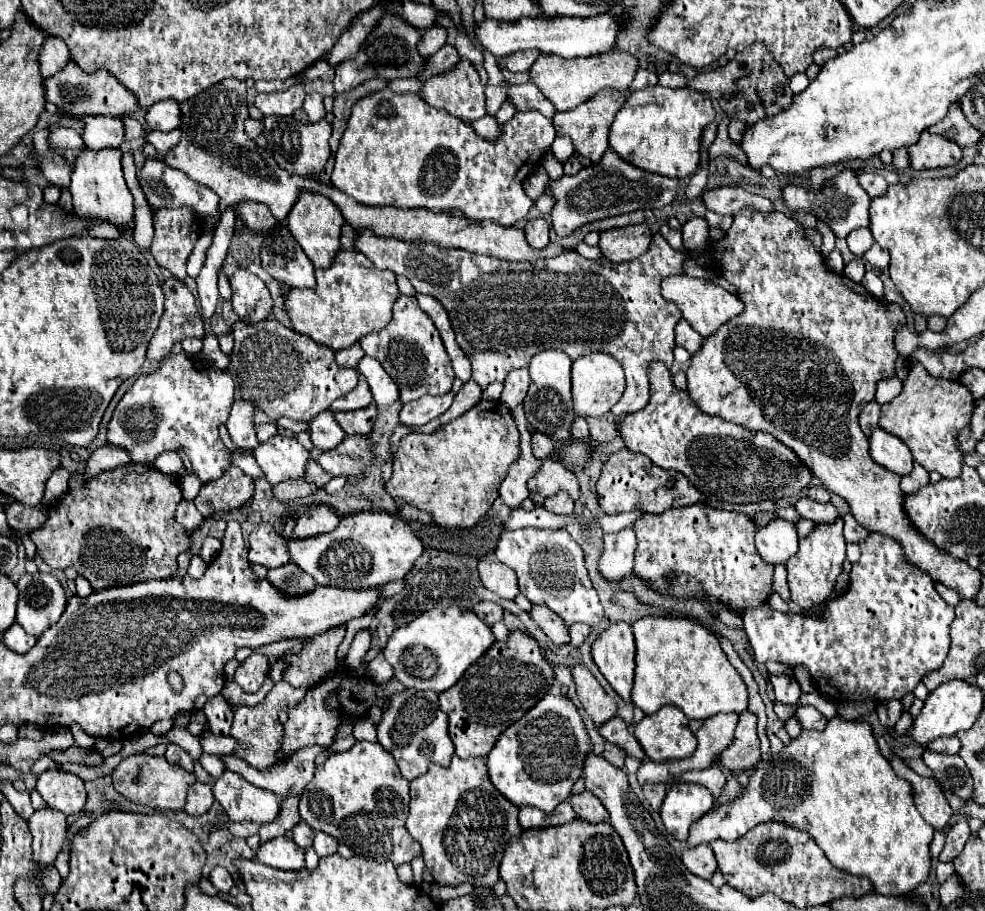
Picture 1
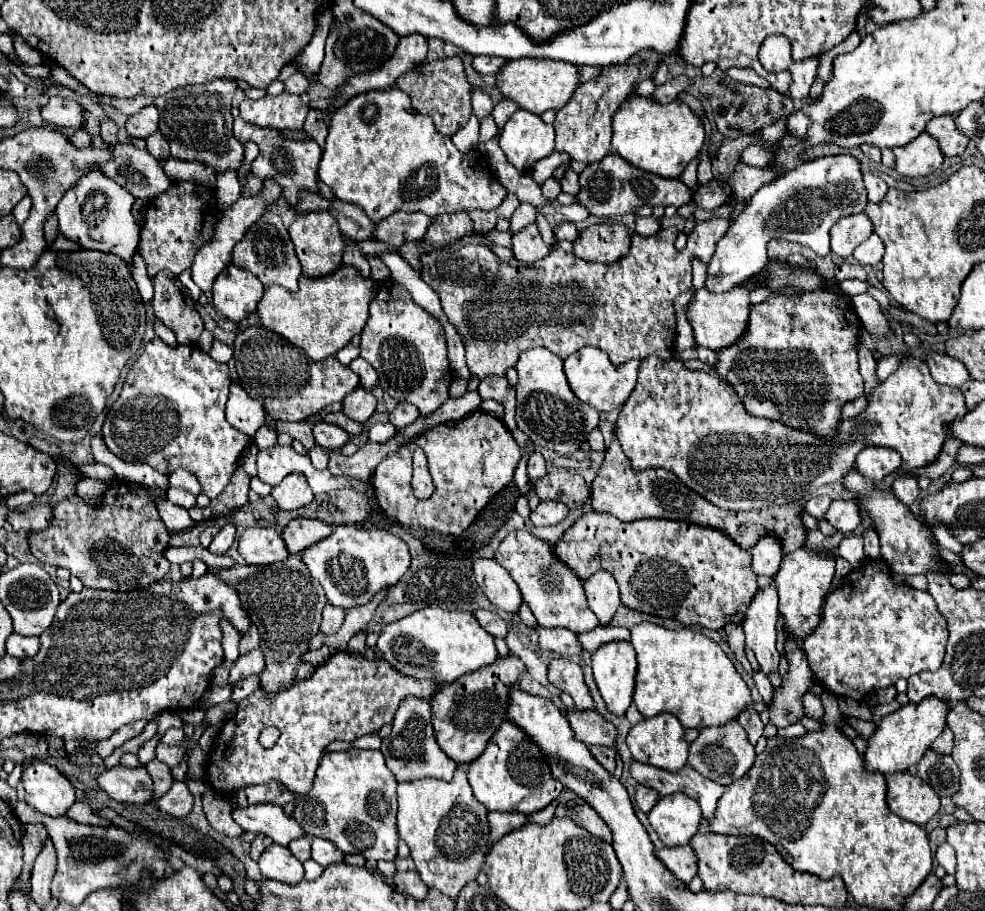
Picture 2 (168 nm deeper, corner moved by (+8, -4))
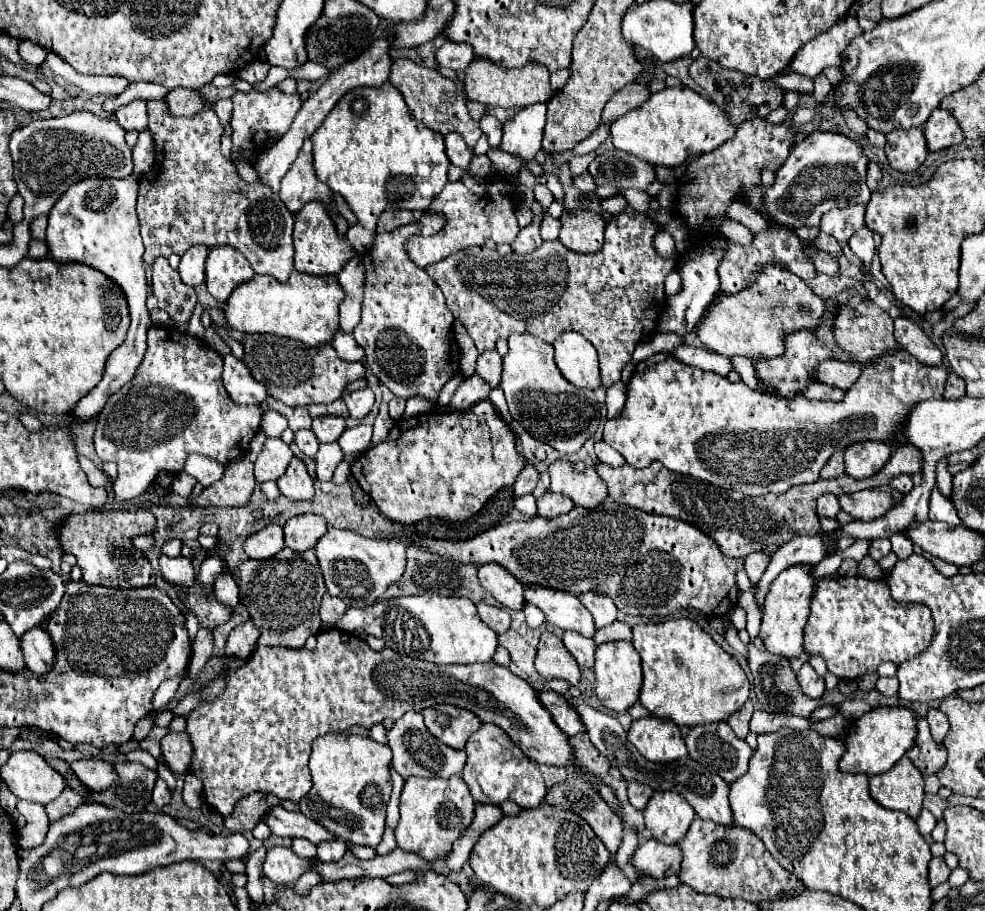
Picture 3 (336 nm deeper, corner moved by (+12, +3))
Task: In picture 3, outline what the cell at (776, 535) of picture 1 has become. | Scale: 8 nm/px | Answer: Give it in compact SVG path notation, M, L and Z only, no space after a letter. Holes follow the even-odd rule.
M753 551L753 553L749 553L749 555L745 557L745 571L747 571L747 575L749 575L749 579L751 579L753 583L757 583L757 581L761 579L763 571L767 569L769 559L771 559L771 557L769 557L765 551Z

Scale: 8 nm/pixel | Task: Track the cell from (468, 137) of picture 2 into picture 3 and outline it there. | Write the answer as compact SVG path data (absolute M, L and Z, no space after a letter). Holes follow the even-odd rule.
M447 133L445 135L445 147L447 147L447 155L451 159L453 165L457 167L467 167L471 161L471 149L463 143L463 137L457 133Z

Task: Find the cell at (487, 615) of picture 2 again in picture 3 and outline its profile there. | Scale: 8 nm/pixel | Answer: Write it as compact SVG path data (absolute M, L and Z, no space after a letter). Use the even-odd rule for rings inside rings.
M479 603L477 613L479 613L481 621L487 623L497 635L505 633L511 625L511 611L507 611L507 609L497 609L497 607L491 607L487 603Z

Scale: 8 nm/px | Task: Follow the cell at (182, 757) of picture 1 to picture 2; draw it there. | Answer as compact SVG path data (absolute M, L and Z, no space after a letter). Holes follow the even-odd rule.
M151 760L147 766L147 772L153 780L153 796L155 798L161 798L173 784L173 778L171 778L171 768L159 760Z

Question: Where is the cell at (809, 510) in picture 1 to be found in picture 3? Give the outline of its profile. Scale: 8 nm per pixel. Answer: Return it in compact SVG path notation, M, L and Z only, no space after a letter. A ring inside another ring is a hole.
M875 489L859 491L859 493L853 493L853 495L851 493L839 495L841 511L849 513L853 519L859 519L859 521L879 519L893 505L895 505L895 501L887 493L875 491Z

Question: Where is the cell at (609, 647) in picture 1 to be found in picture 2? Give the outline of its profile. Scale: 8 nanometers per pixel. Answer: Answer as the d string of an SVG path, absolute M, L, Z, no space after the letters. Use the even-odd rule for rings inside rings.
M611 642L601 646L593 656L593 676L607 710L625 716L633 702L637 660L629 642Z

